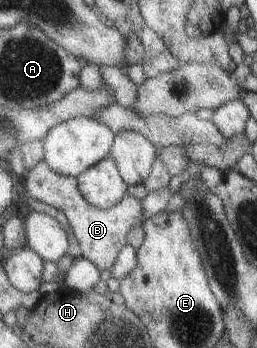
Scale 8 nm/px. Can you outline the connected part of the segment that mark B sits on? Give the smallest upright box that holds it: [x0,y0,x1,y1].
[23,159,146,271]

